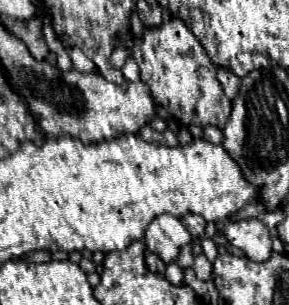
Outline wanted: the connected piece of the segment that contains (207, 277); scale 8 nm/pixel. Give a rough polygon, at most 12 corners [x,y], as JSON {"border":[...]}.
{"border":[[203,253],[195,257],[197,279],[211,281],[211,263]]}

